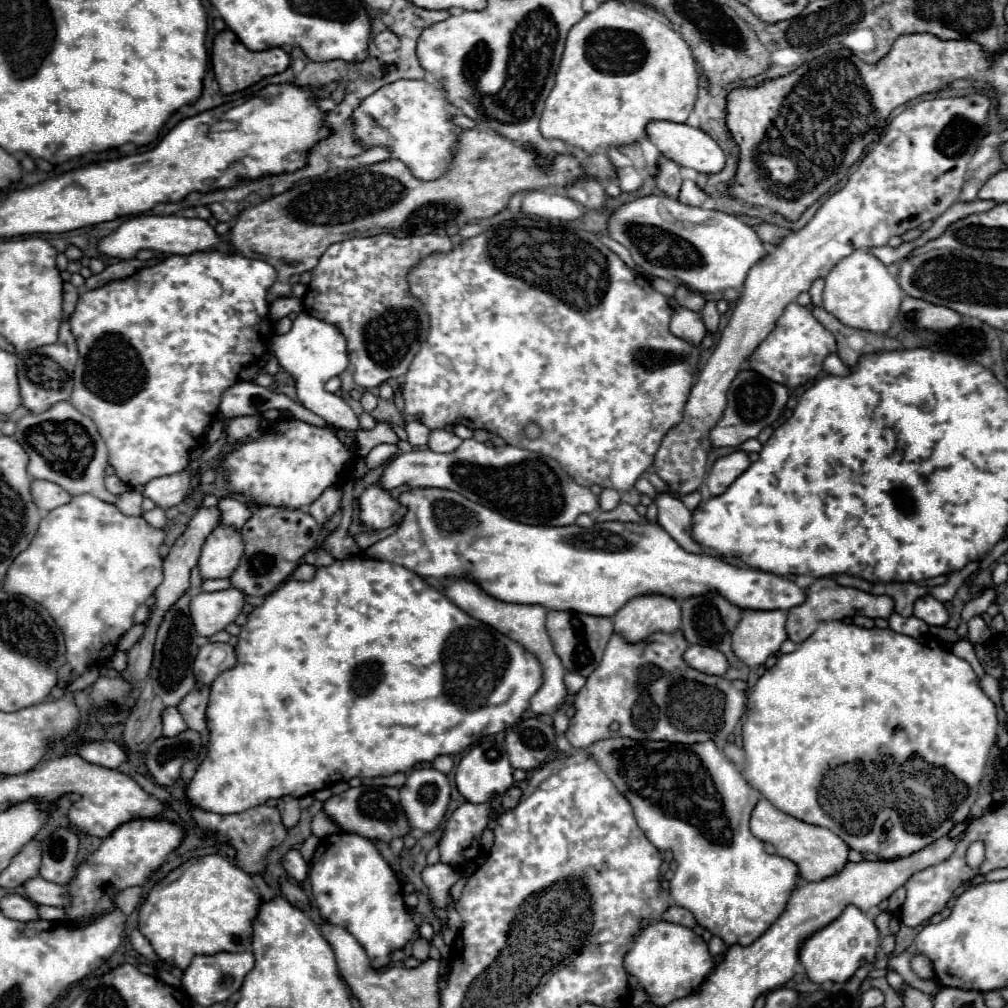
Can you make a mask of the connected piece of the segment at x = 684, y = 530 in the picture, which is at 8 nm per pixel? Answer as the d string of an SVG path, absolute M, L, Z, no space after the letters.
M659 495L657 497L657 525L663 527L683 549L691 553L701 553L703 549L693 541L691 537L691 511L677 499L669 495Z

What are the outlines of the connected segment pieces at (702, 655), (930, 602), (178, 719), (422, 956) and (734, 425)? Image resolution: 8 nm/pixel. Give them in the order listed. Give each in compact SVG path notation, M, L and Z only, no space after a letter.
M689 645L689 649L683 653L683 659L689 667L707 675L723 675L729 669L723 653L717 649L707 649L707 645Z
M925 595L915 601L913 615L923 619L927 625L939 625L939 627L943 627L949 621L949 615L947 615L947 609L943 607L943 603L931 595Z
M167 707L163 711L163 735L165 737L175 737L187 729L185 719L181 717L177 707Z
M417 939L413 943L413 957L419 959L419 961L427 961L429 959L429 943L425 939Z
M743 367L727 391L727 409L719 419L717 427L711 431L711 445L739 447L743 441L757 437L765 427L769 427L779 417L787 399L789 399L789 391L785 385L769 381L763 375Z

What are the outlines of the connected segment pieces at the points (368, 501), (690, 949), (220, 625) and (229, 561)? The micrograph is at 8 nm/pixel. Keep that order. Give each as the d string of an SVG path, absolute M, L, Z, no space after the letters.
M371 485L359 497L359 521L363 531L379 531L387 529L395 523L401 523L403 509L391 495L377 485Z
M653 921L647 925L625 955L625 971L643 985L649 1001L655 1005L667 1005L695 993L711 969L713 957L707 951L707 943L691 929L667 921Z
M231 587L215 593L199 593L191 599L191 619L199 635L211 637L223 631L243 611L245 593Z
M227 525L215 527L201 549L201 557L197 565L201 571L201 577L203 579L231 577L231 573L239 565L243 549L245 545L237 529Z

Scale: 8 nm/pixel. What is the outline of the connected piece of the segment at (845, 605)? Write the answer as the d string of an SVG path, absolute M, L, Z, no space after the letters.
M821 577L807 589L807 601L803 605L789 609L787 635L793 643L803 643L817 629L817 625L821 621L835 621L835 619L855 617L855 615L867 615L871 619L877 619L877 617L887 619L893 613L893 607L895 607L895 603L887 595L871 595L861 589L843 587L843 585L835 583L831 577Z

